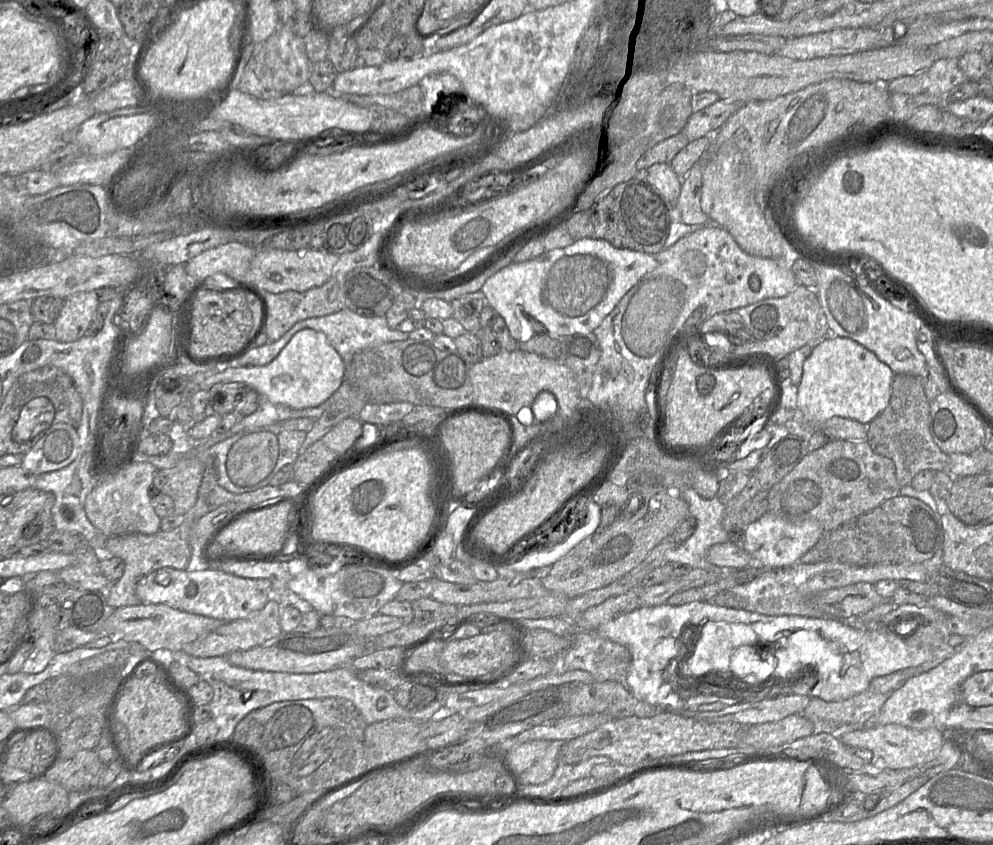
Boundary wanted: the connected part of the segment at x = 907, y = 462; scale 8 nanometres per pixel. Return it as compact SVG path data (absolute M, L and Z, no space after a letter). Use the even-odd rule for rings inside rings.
M894 374L889 404L867 425L866 442L876 454L893 461L900 487L910 485L914 476L922 470L947 472L949 455L942 452L932 439L929 412L930 401L925 395L921 378Z

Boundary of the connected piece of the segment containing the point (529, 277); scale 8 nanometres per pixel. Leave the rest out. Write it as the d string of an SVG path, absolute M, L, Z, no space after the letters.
M587 237L575 240L567 247L545 251L534 259L510 263L489 277L481 291L485 294L488 305L505 319L510 334L518 342L525 342L537 333L561 337L593 332L623 296L657 266L658 262L653 255L617 248L607 240Z

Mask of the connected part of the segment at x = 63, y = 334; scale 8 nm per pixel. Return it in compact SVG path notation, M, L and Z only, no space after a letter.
M95 291L75 293L64 299L63 308L55 321L55 340L76 341L86 335L99 302Z

